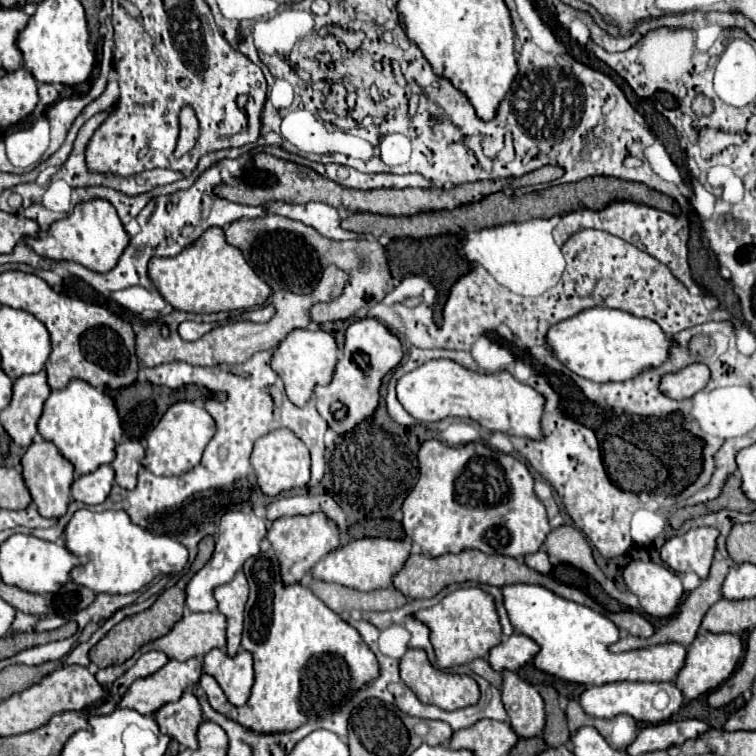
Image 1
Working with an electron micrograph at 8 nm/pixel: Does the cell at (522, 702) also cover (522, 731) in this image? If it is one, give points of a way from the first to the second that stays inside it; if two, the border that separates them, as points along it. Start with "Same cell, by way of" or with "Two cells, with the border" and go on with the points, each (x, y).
Same cell, by way of (525, 718)

